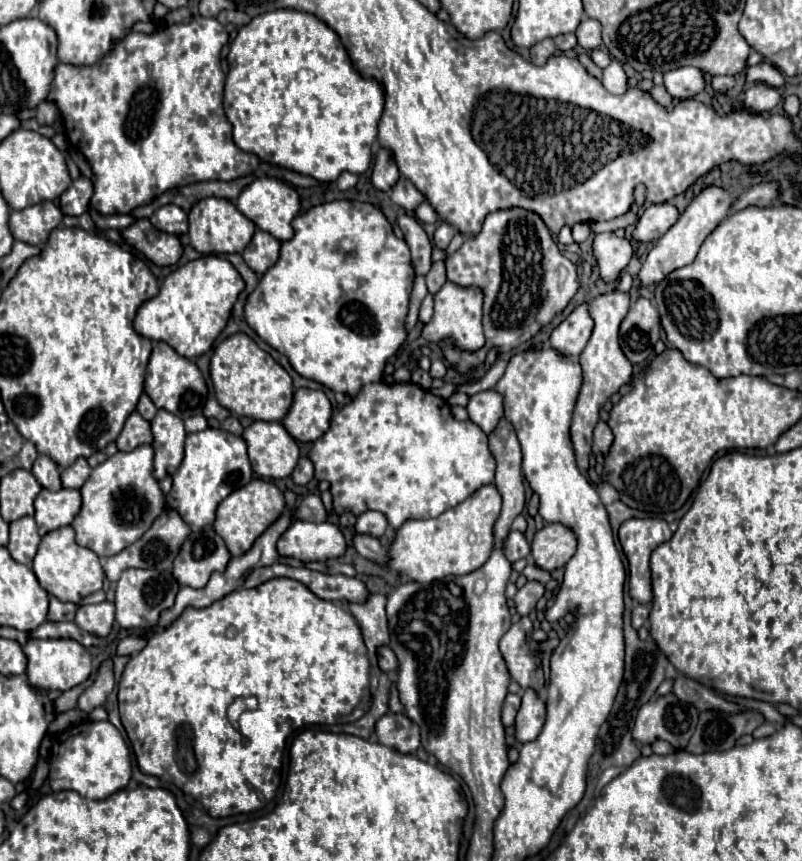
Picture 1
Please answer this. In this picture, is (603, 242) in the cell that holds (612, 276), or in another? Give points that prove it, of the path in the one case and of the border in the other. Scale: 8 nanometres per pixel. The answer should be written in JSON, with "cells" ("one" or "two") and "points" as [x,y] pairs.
{"cells":"one","points":[[607,259]]}

